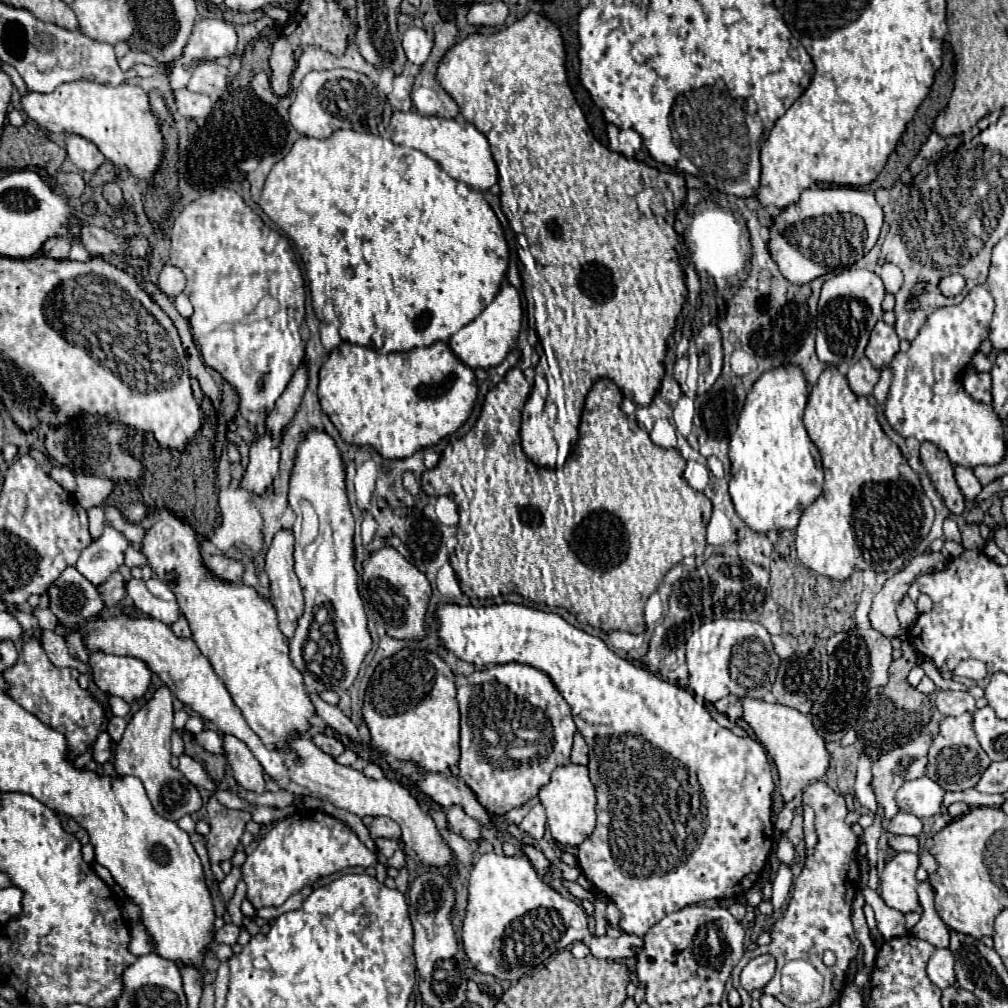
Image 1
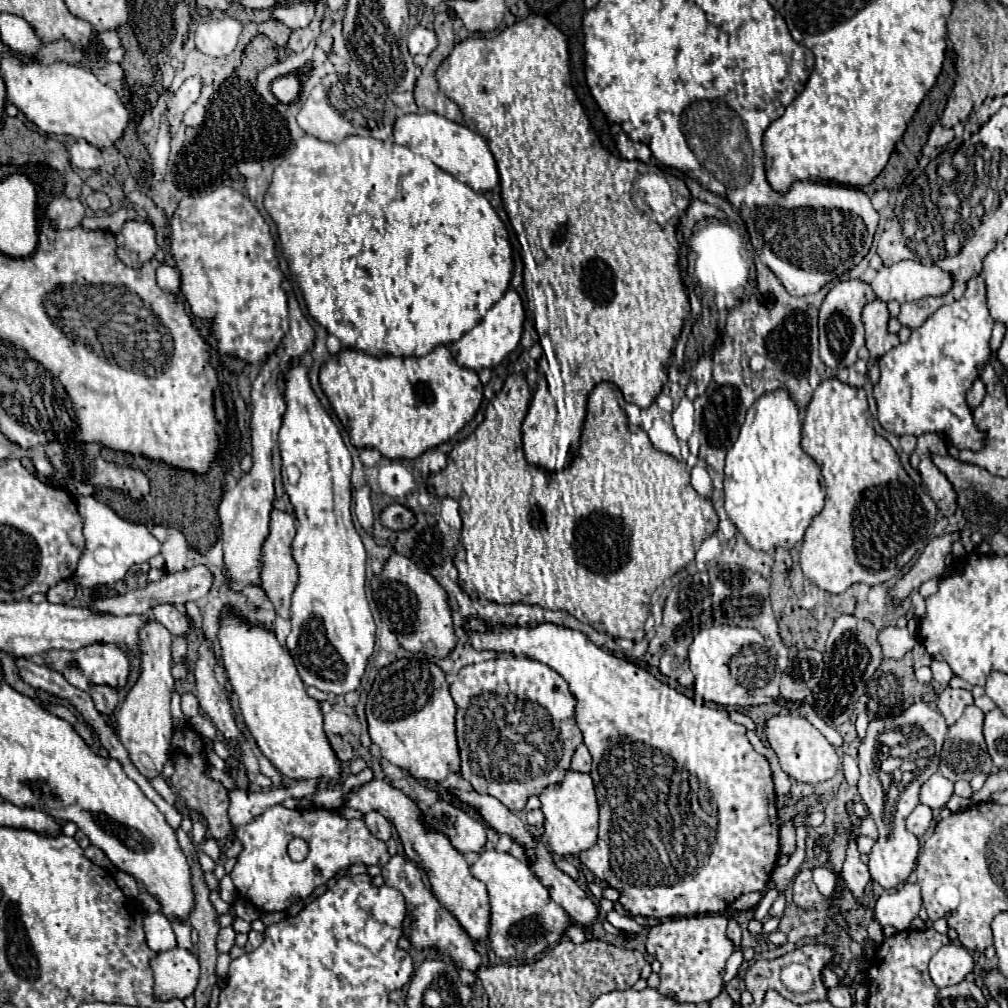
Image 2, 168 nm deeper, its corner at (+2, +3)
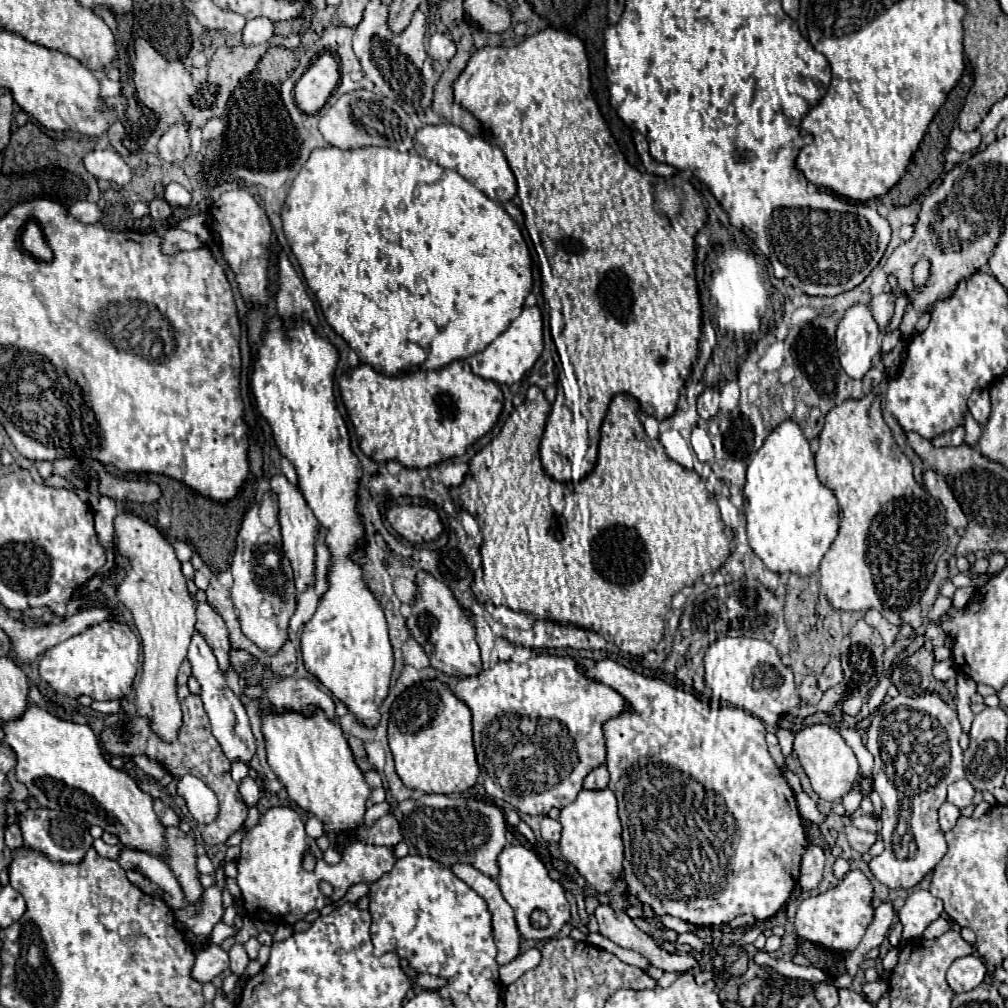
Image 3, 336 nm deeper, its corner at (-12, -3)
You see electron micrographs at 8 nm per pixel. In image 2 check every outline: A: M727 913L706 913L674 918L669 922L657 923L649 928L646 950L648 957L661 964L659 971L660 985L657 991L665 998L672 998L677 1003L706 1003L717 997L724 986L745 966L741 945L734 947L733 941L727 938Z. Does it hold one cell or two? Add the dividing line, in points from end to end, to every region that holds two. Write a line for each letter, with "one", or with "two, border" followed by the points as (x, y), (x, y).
A: two, border (734, 947), (724, 965), (725, 969), (722, 974), (722, 983), (724, 985)

